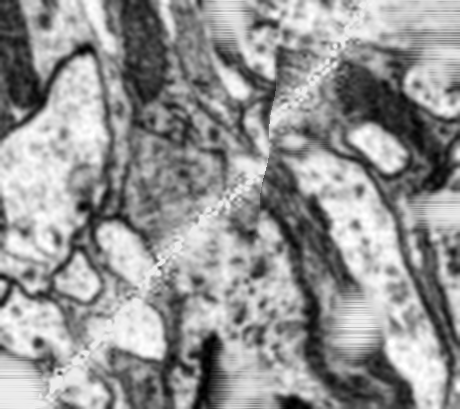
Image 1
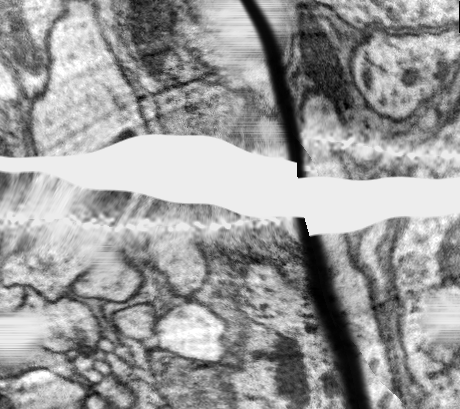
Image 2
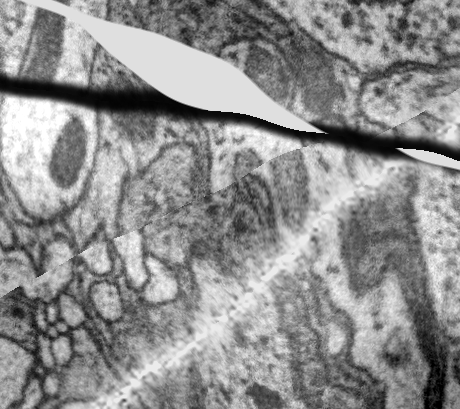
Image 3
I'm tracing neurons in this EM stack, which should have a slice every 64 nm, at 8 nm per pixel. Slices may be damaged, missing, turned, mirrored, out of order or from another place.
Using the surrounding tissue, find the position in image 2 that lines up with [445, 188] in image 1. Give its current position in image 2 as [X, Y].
[419, 229]

